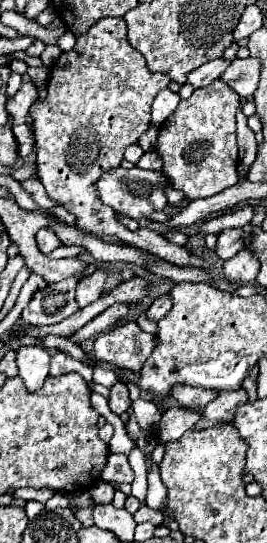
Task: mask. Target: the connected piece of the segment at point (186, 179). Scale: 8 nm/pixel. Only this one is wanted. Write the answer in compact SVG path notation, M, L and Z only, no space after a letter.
M215 79L209 87L195 89L189 99L183 99L177 109L159 127L155 151L163 161L163 173L171 181L171 187L183 191L187 201L211 197L237 183L237 143L235 143L235 115L241 107L241 97L227 87L221 79Z

